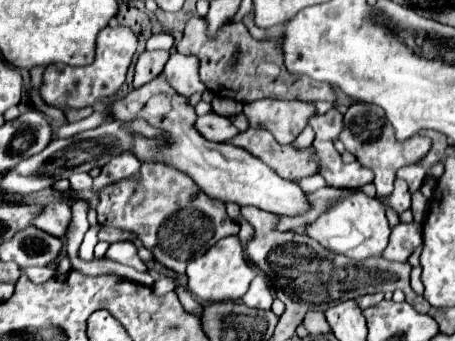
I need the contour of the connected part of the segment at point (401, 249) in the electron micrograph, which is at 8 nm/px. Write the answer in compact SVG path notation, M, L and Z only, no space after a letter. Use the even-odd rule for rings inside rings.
M396 224L390 232L390 242L382 252L382 258L394 262L406 262L408 256L422 244L422 232L418 224Z

